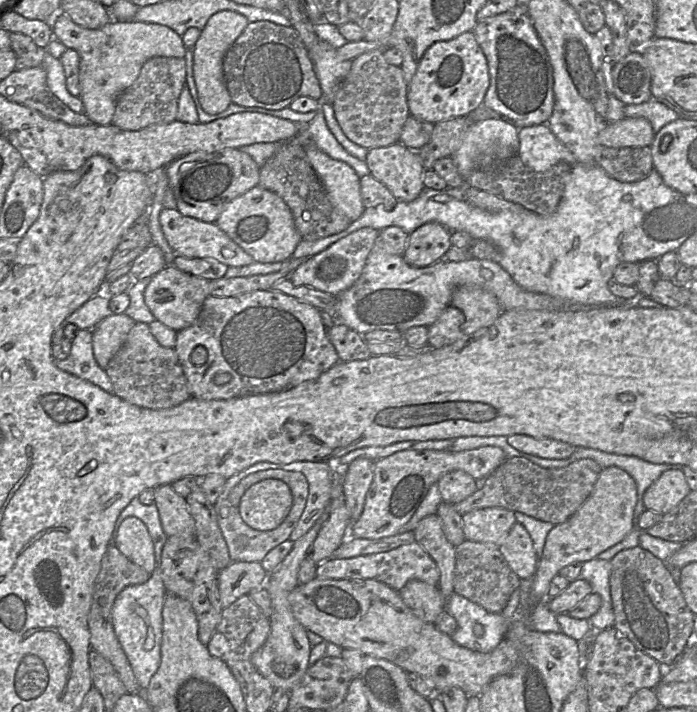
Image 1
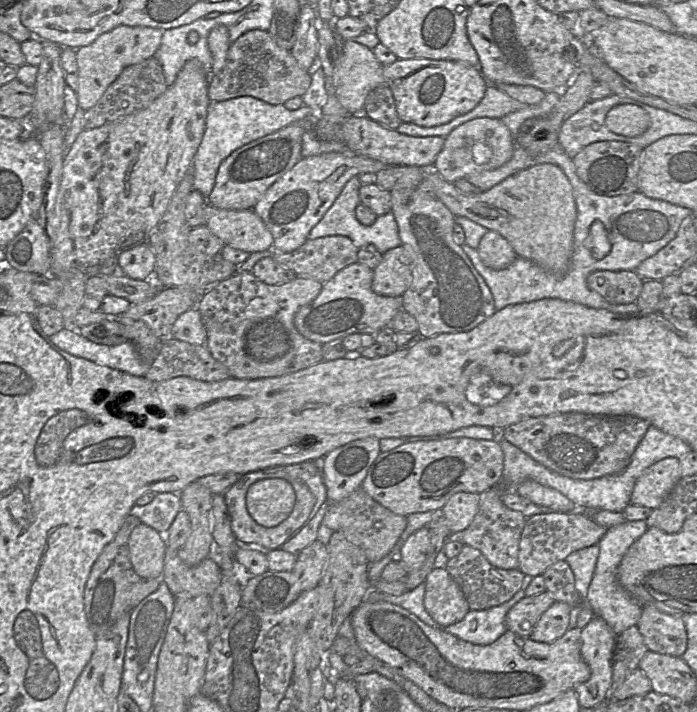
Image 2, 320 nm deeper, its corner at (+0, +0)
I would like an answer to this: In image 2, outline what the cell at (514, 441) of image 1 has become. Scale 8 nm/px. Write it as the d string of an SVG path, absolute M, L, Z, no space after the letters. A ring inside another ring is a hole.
M578 412L530 417L505 427L502 432L508 442L528 454L545 467L574 479L595 479L623 472L650 423L631 415L589 415Z

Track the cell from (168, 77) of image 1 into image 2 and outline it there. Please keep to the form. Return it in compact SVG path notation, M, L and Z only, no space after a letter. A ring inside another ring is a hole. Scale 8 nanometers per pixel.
M151 57L127 66L116 80L107 87L98 102L84 112L84 129L98 128L106 123L145 109L167 88L168 85L165 81L162 66L156 58Z

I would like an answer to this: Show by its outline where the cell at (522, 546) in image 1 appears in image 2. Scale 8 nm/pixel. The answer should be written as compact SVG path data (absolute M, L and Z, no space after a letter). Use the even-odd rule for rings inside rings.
M553 512L526 518L518 549L518 569L524 575L537 576L554 563L565 560L572 552L596 545L607 528L594 522L585 512Z

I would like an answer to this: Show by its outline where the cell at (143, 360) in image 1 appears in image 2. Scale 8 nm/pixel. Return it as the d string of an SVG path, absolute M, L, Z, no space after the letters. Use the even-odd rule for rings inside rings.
M172 338L162 343L159 354L144 377L152 381L165 381L177 376L216 382L231 377L231 374L205 345Z

